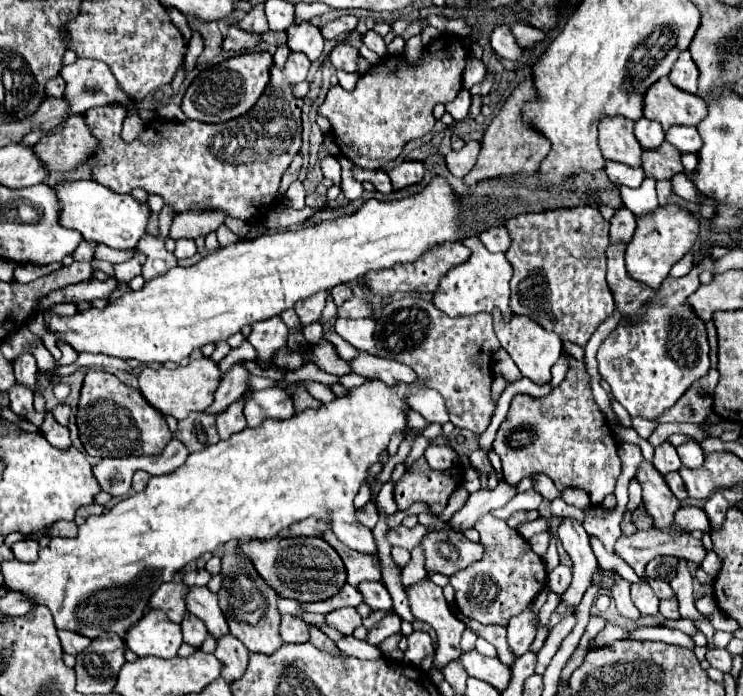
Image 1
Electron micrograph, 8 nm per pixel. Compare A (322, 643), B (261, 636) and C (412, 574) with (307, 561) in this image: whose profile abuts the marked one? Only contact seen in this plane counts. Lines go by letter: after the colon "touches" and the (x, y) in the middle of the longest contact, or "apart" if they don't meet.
A: apart
B: touches (256, 569)
C: apart

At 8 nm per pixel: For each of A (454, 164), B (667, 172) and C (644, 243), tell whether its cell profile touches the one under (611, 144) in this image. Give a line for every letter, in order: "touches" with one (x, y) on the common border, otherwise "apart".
A: apart
B: touches (641, 158)
C: apart

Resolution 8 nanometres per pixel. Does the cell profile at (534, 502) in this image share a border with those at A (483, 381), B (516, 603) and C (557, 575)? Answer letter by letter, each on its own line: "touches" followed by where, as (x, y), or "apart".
A: apart
B: touches (497, 518)
C: apart

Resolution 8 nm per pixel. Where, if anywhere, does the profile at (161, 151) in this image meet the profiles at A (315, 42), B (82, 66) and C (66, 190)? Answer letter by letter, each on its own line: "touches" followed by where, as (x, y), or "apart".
A: touches (303, 54)
B: touches (106, 105)
C: touches (110, 188)

